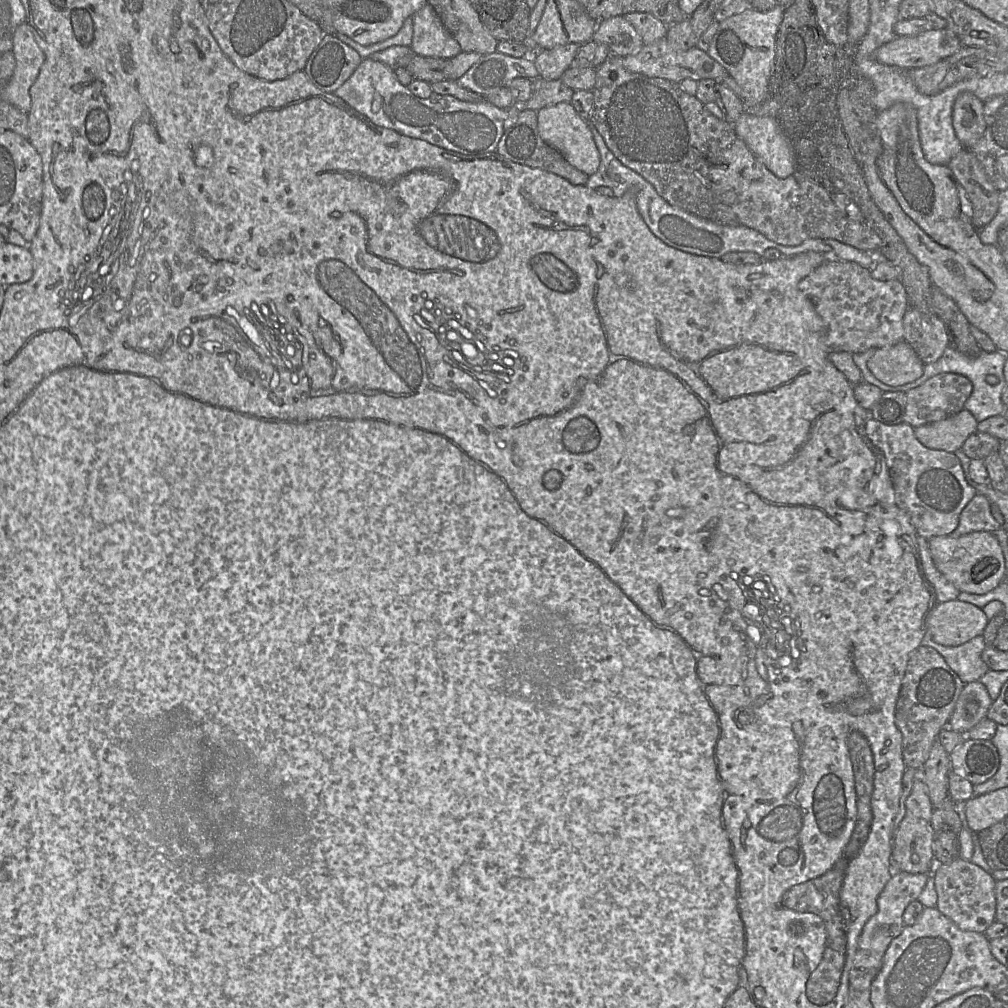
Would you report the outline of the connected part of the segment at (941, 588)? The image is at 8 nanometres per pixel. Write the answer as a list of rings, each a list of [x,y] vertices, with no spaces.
[[[917,534],[917,545],[924,576],[933,588],[936,600],[945,602],[957,599],[960,591],[936,568],[928,547],[928,540]]]

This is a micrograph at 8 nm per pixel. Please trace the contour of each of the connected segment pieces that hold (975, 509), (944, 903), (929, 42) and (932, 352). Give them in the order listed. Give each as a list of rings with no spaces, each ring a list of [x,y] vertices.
[[[977,493],[962,510],[956,529],[949,535],[959,537],[976,531],[994,532],[1000,527],[991,514],[989,499]]]
[[[957,858],[948,864],[938,864],[933,869],[937,892],[937,909],[961,930],[984,933],[995,921],[996,880],[971,861]]]
[[[930,29],[915,36],[896,36],[876,49],[879,62],[900,68],[930,66],[956,53],[962,43],[947,29]]]
[[[909,307],[903,318],[904,340],[912,346],[924,364],[936,362],[949,346],[943,321],[935,313],[923,313]]]

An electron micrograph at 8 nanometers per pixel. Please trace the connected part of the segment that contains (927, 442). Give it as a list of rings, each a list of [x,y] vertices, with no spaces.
[[[963,409],[944,420],[914,428],[914,434],[918,441],[929,449],[954,453],[977,431],[977,425],[974,416]]]

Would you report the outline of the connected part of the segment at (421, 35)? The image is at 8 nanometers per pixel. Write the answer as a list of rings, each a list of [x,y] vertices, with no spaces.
[[[426,3],[413,15],[411,51],[423,57],[450,59],[461,53],[462,49],[433,7]]]

